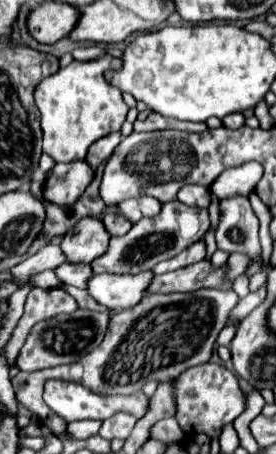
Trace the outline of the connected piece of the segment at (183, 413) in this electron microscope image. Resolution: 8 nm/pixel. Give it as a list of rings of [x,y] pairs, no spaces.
[[[211,362],[187,368],[181,376],[177,376],[173,380],[173,396],[175,396],[175,418],[185,436],[189,438],[197,434],[217,438],[223,426],[233,422],[241,414],[241,408],[245,408],[245,394],[237,384],[237,376],[229,368]]]

